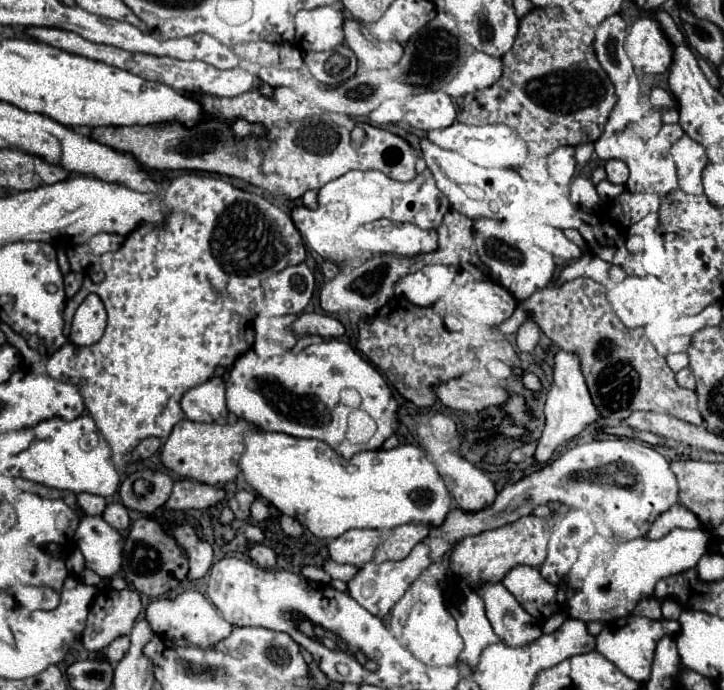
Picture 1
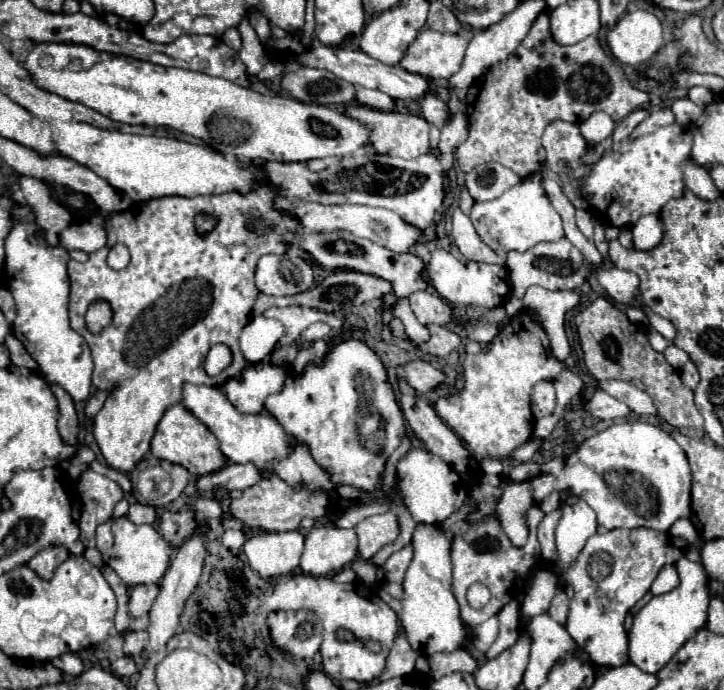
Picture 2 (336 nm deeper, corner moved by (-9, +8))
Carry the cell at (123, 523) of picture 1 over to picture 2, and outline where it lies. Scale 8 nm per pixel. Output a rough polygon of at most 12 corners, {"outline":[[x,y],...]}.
{"outline":[[134,502],[126,518],[134,524],[152,524],[156,510]]}

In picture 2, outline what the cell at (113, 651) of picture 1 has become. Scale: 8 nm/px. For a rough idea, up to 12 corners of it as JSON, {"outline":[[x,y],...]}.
{"outline":[[128,632],[124,654],[138,656],[148,644],[146,632]]}

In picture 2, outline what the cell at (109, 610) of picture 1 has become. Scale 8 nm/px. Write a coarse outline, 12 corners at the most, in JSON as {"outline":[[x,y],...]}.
{"outline":[[158,584],[136,586],[130,594],[128,616],[148,616]]}

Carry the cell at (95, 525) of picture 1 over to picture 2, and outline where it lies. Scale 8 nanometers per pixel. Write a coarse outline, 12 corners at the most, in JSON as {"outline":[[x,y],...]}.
{"outline":[[110,518],[96,548],[128,586],[156,584],[170,548],[154,524]]}

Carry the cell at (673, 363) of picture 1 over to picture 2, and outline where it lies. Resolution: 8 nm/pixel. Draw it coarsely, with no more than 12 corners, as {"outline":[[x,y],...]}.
{"outline":[[670,344],[662,354],[674,368],[688,362],[680,348]]}

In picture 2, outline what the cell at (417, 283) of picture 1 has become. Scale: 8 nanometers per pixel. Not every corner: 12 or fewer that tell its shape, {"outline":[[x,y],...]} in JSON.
{"outline":[[350,232],[294,244],[326,270],[388,280],[398,298],[428,288],[416,254],[390,252]]}

